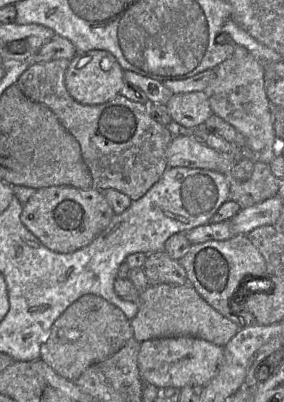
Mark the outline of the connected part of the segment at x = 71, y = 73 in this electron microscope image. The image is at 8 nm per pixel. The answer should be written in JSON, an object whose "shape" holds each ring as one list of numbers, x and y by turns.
{"shape":[[108,51,78,52,70,59,65,85,73,99,84,105,104,104,120,94,124,70]]}

